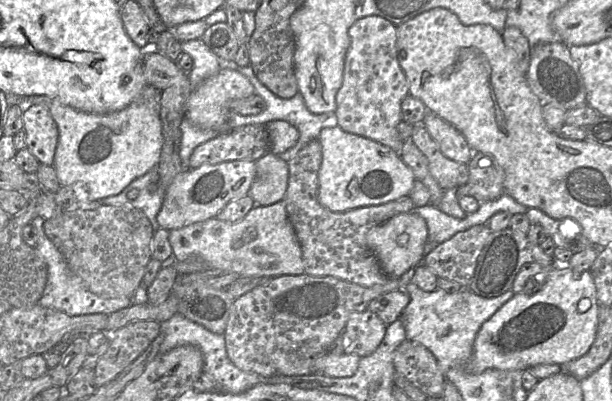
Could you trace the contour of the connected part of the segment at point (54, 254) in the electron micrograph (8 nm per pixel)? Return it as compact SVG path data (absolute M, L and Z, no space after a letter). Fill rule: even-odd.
M38 215L31 221L31 225L36 234L35 249L40 253L48 268L46 286L37 303L44 307L64 312L70 316L98 313L110 315L111 313L129 307L132 304L132 299L129 298L104 298L90 291L81 277L70 269L59 249L46 236L43 227L44 222L45 220Z

